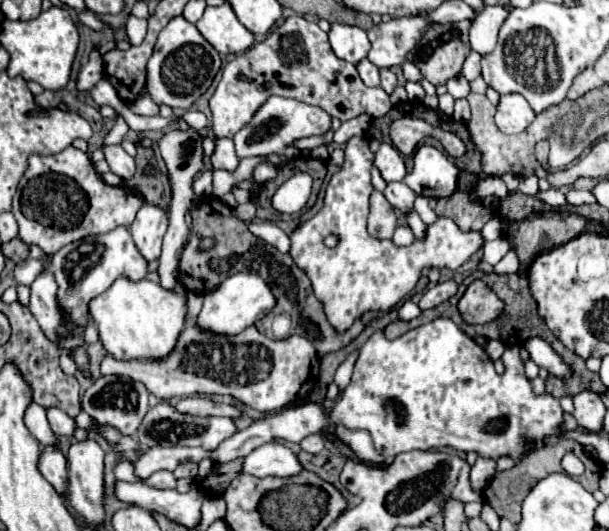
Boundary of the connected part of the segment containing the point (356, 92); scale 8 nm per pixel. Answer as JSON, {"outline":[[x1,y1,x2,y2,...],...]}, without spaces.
{"outline":[[288,17,278,23,268,37,240,53,224,67,222,81,218,83,212,99,212,133,216,137,232,137,236,129,242,129,252,113,270,97,292,97,308,105,322,107,330,117,342,123,362,113,370,117,384,117,390,109,390,97,380,87,366,87,356,73,356,67,344,59,338,59,328,45,328,35,306,17]]}

